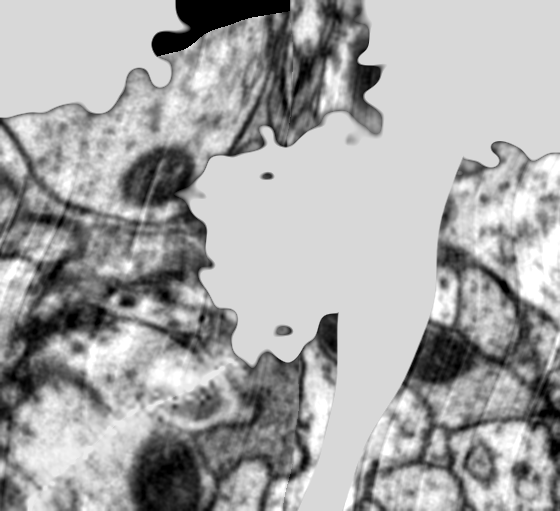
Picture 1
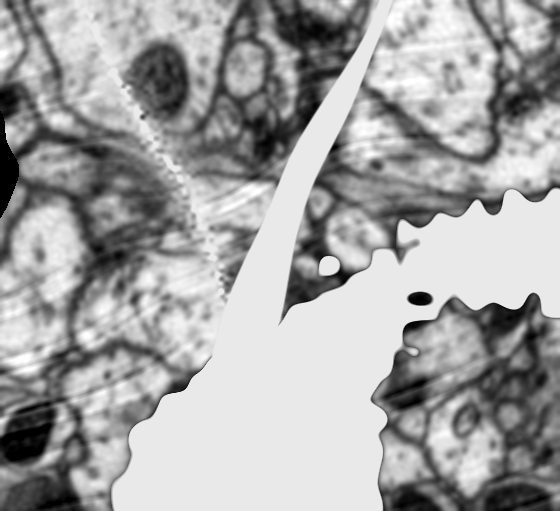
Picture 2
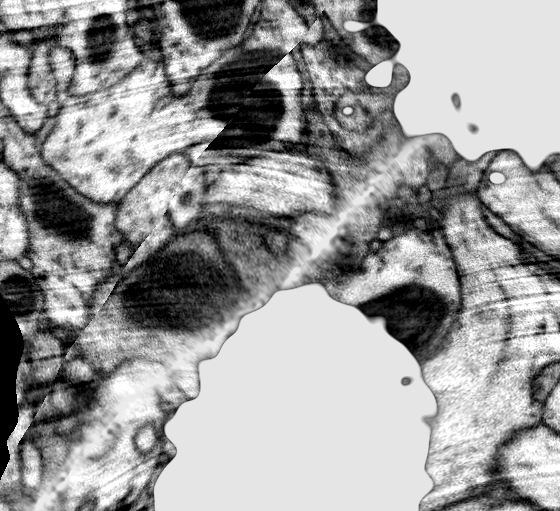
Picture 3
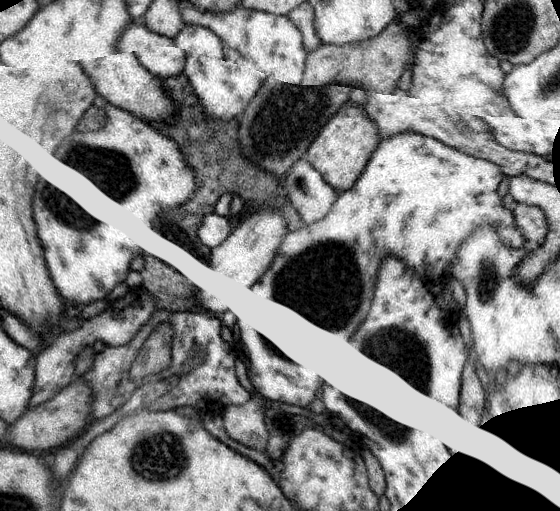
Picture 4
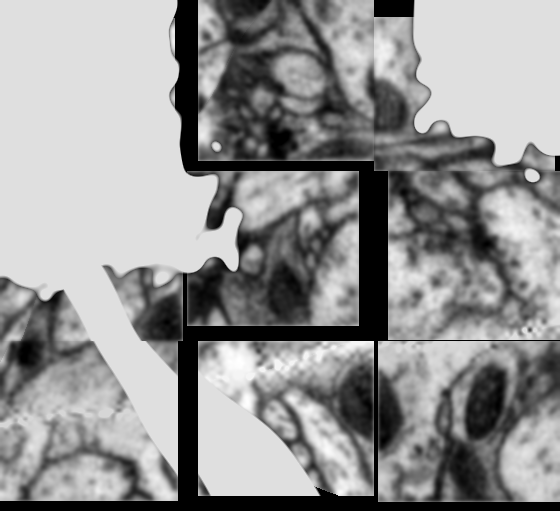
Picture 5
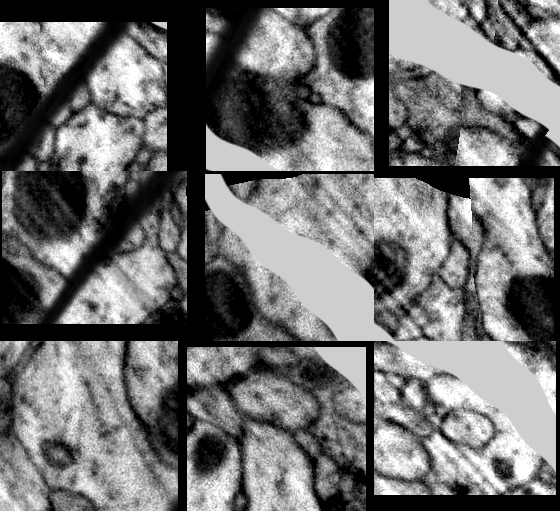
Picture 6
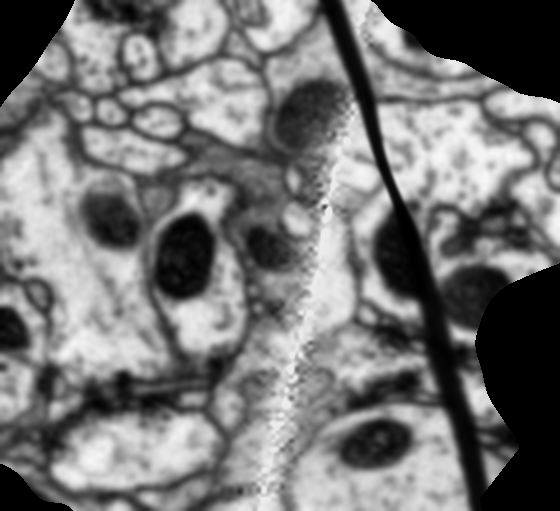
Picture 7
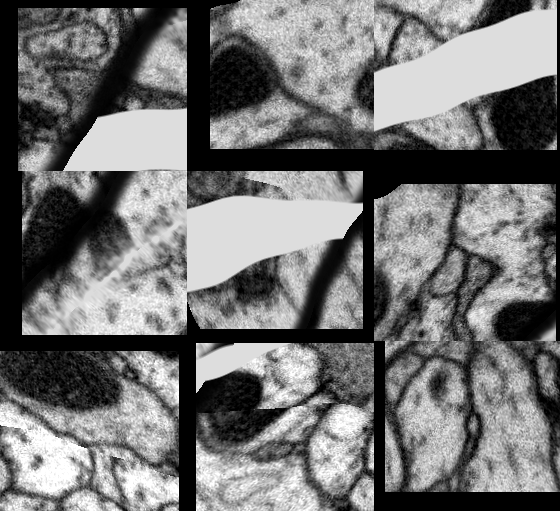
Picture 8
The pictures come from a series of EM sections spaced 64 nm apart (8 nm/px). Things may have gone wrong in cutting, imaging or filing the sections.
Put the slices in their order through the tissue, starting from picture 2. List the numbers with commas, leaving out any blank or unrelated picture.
2, 5, 1, 7, 4, 3, 8, 6

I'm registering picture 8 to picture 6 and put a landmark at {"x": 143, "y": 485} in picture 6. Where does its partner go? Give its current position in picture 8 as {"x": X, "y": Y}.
{"x": 352, "y": 282}

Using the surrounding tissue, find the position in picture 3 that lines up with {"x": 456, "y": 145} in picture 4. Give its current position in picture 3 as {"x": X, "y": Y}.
{"x": 65, "y": 188}

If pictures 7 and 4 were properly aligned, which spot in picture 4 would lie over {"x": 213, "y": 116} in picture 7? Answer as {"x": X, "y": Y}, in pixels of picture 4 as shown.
{"x": 205, "y": 72}

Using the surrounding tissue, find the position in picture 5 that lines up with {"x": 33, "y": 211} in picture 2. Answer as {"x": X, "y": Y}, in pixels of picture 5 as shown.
{"x": 529, "y": 202}

